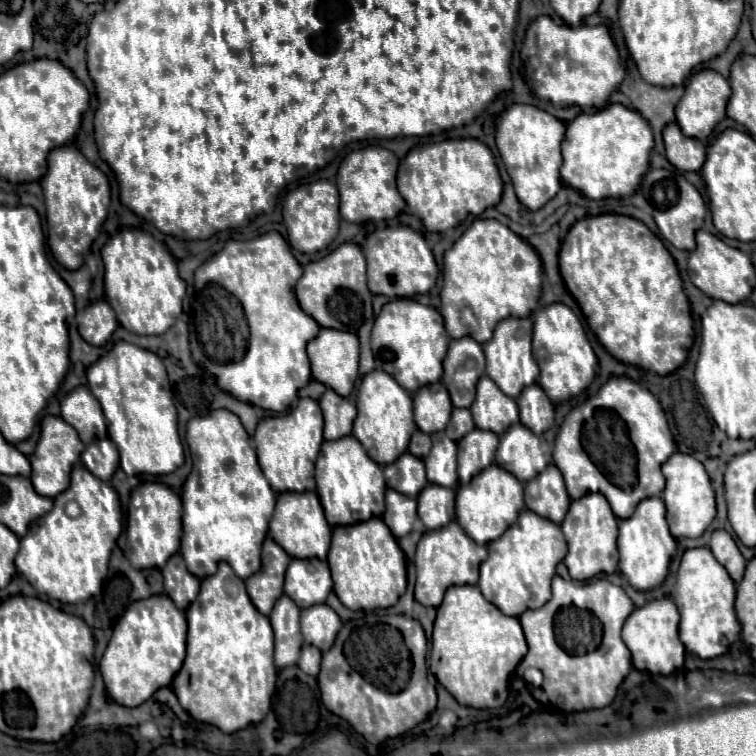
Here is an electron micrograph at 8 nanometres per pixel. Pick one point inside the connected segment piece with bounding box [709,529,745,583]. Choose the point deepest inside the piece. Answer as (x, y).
(725, 550)

